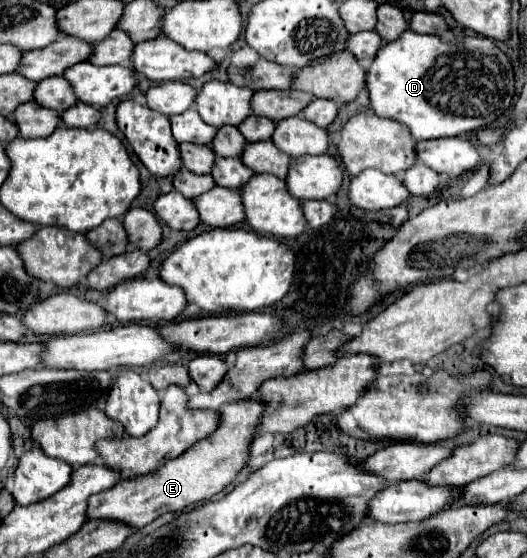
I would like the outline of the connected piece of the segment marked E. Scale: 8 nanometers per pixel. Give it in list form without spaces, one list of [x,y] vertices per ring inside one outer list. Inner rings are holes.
[[[247,400],[247,402],[225,404],[219,408],[219,412],[221,412],[221,424],[209,438],[197,442],[193,448],[173,458],[171,462],[165,462],[165,466],[161,466],[155,472],[127,478],[123,482],[117,482],[117,486],[113,486],[111,490],[91,496],[87,516],[113,518],[133,528],[143,528],[167,512],[179,512],[191,508],[219,494],[249,464],[251,444],[257,436],[257,424],[263,414],[263,402]]]

